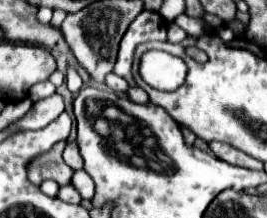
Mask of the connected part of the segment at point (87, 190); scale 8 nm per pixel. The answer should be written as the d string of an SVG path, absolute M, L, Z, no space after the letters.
M75 171L71 183L79 189L79 193L81 193L83 199L91 201L91 197L95 195L95 183L93 183L93 179L89 177L89 173L85 173L85 171Z

